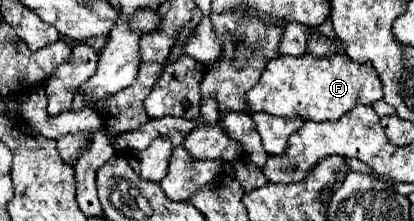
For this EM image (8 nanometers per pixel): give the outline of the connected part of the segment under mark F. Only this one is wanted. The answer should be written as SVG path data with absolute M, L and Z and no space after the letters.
M338 51L338 55L326 57L304 53L302 57L284 55L268 61L260 81L248 91L246 103L250 113L264 111L276 117L300 117L304 121L336 121L354 105L372 105L382 97L382 83L372 63L356 63L344 51Z

